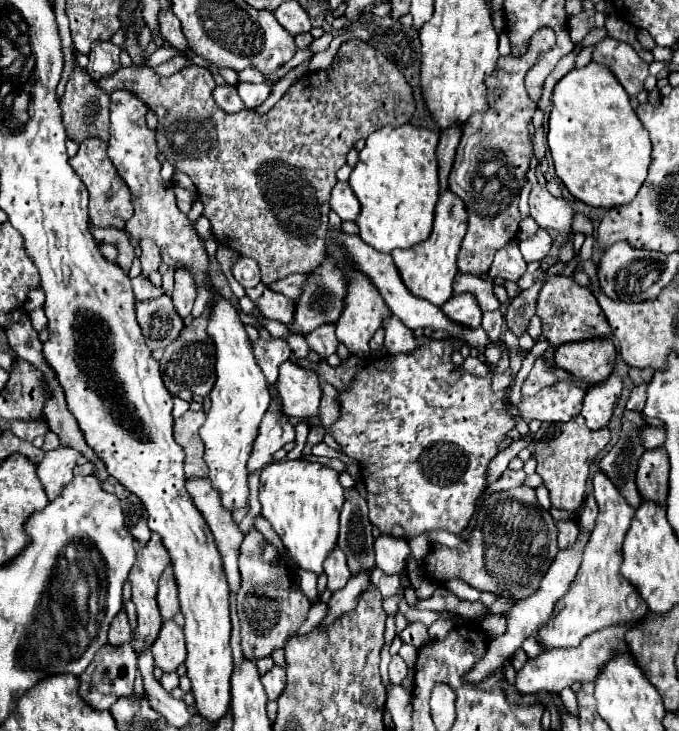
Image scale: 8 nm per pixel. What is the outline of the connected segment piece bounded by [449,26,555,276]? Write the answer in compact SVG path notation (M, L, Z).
M545 26L533 34L523 56L501 56L493 74L485 78L485 86L489 90L487 110L473 114L463 126L461 144L449 174L449 188L465 202L469 214L469 228L459 254L459 272L475 276L487 272L495 252L513 240L519 232L519 192L527 182L533 156L529 122L537 110L537 104L525 90L525 76L527 70L535 66L537 58L551 50L551 46L555 46L555 32Z

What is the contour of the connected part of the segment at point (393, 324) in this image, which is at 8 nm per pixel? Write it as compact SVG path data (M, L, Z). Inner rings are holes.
M395 316L385 320L383 328L385 328L385 348L389 350L389 354L401 354L401 352L411 354L431 340L427 336L415 338L413 330L407 330L407 326L403 326L403 322L399 322L399 318Z

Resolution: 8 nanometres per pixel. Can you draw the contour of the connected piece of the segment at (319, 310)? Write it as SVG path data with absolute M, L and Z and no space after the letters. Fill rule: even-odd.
M327 256L323 266L309 276L303 296L295 300L295 322L289 326L293 332L307 334L321 324L337 322L343 310L345 280L335 262Z

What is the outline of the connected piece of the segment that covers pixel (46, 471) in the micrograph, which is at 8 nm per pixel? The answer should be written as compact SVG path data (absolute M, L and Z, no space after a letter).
M59 446L45 452L45 458L37 466L37 474L47 490L49 500L53 500L61 492L61 488L73 478L73 468L79 458L83 458L83 454L71 450L71 446Z

